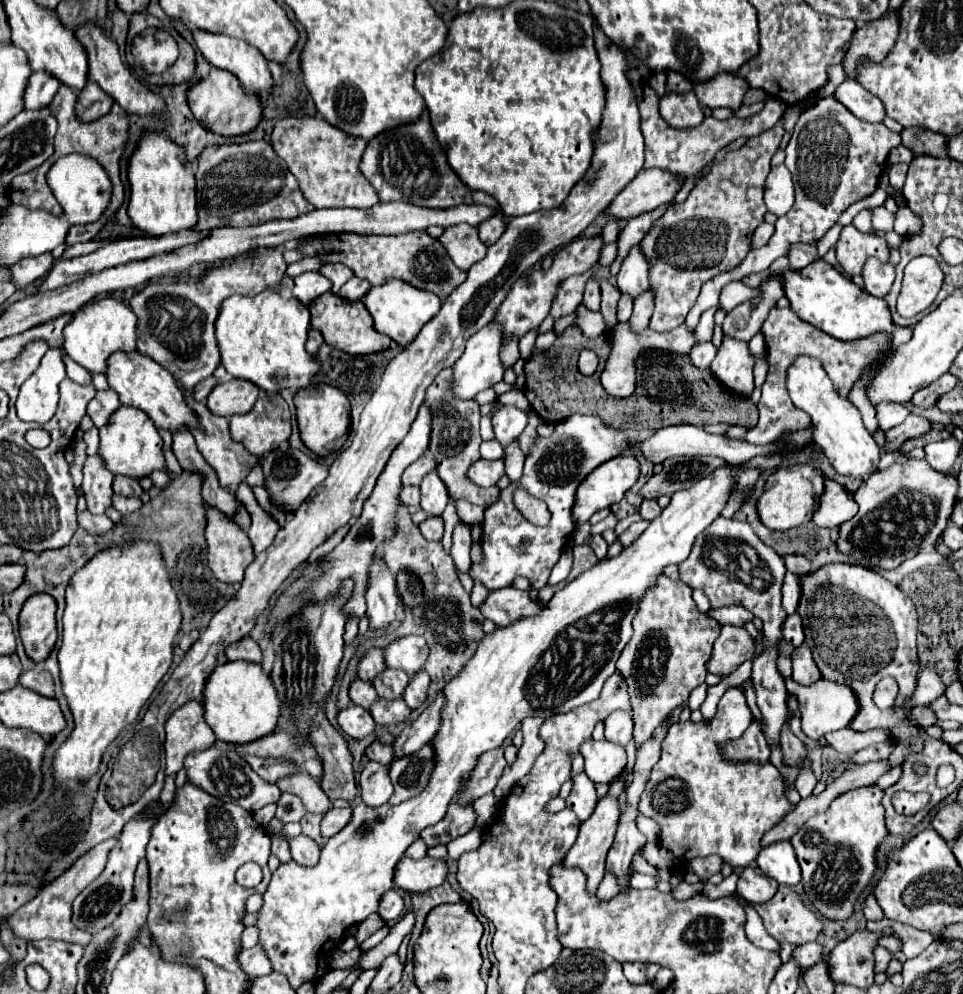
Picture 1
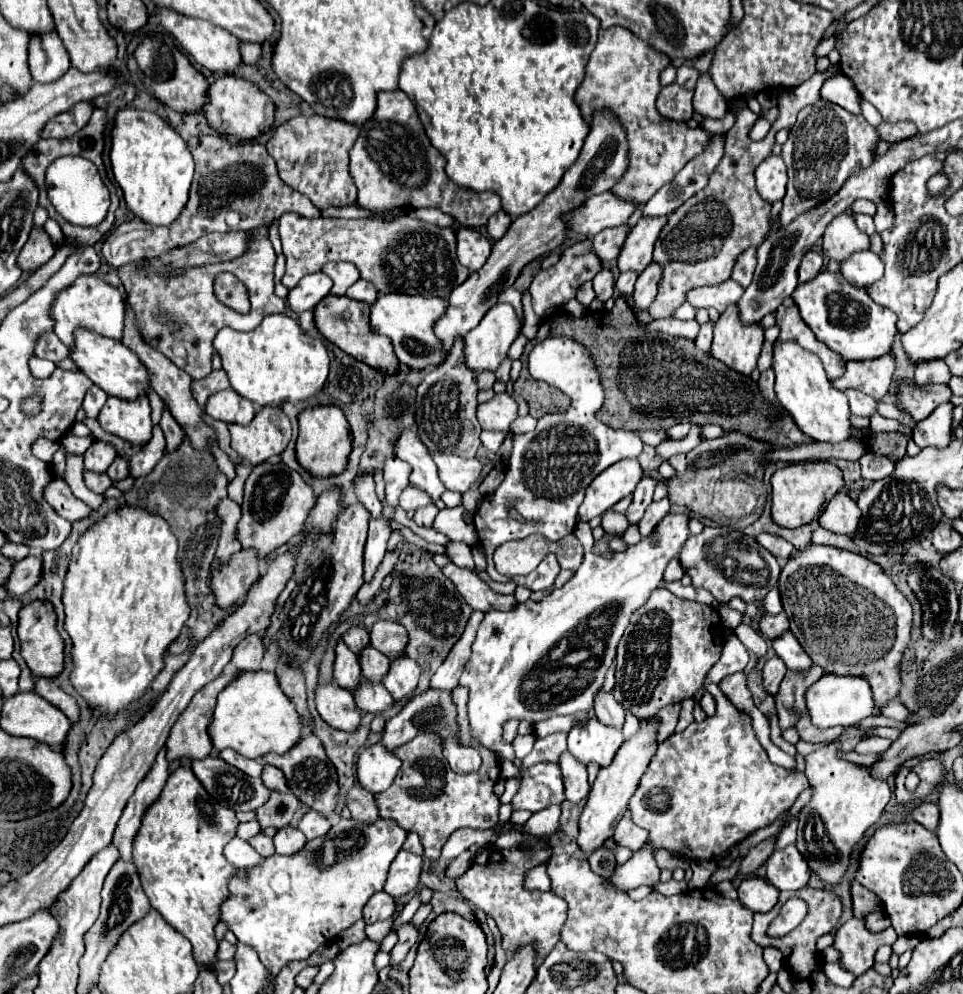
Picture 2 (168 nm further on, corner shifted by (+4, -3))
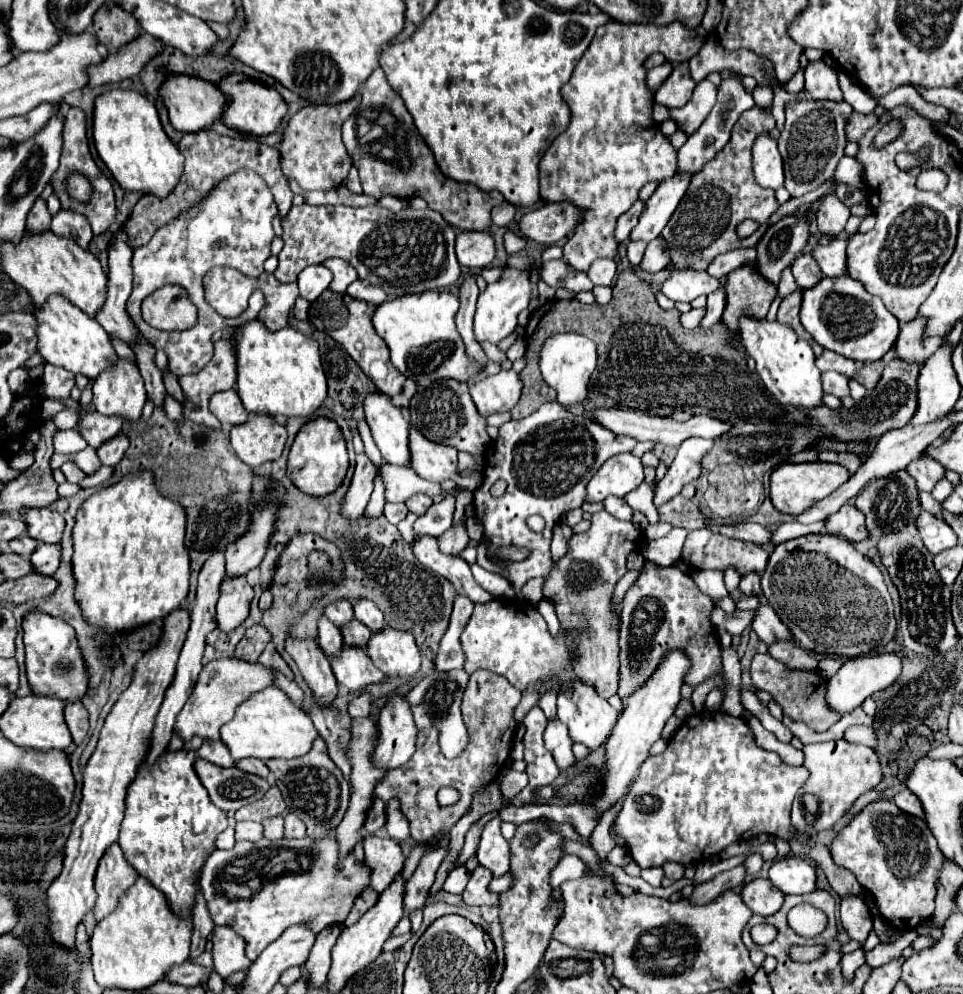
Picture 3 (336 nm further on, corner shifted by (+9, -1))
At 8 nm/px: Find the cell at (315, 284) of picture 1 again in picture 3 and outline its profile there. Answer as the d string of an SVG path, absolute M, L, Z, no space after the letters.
M315 264L315 266L307 266L301 274L299 274L299 294L309 300L309 302L315 302L323 290L329 288L333 280L333 274L331 270L327 270L323 264Z

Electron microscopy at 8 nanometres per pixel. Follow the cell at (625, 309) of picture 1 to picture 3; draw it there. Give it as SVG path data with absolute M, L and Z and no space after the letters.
M631 242L629 248L627 248L627 258L629 258L629 264L633 268L637 268L641 264L641 258L643 258L643 252L645 252L645 242Z

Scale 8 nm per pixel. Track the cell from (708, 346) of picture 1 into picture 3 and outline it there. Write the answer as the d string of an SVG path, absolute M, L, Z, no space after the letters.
M727 276L719 280L721 282L721 290L713 292L707 296L707 314L701 322L703 328L709 328L713 324L717 324L721 320L721 314L725 310L725 302L727 302L727 294L725 294L725 284L727 284Z

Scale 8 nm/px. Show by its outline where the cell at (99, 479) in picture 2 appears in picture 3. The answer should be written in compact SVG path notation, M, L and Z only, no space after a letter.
M65 462L63 466L61 466L61 472L65 474L65 478L67 478L67 482L79 482L81 478L85 478L85 474L77 468L77 464L73 464L73 462Z

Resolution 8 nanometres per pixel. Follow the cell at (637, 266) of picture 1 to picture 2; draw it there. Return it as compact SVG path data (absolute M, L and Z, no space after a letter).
M640 218L640 222L630 230L622 252L618 256L618 270L620 272L644 272L652 262L654 242L666 224L666 218Z

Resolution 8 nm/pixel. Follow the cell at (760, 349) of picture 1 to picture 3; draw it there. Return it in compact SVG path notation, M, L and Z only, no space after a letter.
M785 270L785 274L781 274L781 282L777 284L777 290L779 290L781 298L785 298L787 294L797 290L797 284L795 284L795 278L793 278L791 270Z

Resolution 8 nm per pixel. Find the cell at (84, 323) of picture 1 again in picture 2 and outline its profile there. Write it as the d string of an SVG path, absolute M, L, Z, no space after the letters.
M90 274L78 278L70 288L58 294L58 300L54 302L54 334L62 340L62 344L72 350L74 348L74 332L78 328L92 330L104 338L122 340L124 336L124 300L116 288L106 284L100 276Z

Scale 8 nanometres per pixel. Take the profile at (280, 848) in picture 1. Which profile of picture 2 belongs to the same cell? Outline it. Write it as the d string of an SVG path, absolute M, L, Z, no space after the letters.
M264 834L254 836L254 838L250 840L250 844L252 844L254 850L260 852L264 858L266 858L266 856L272 856L272 854L276 852L276 850L274 850L274 844L272 844L272 838L268 838L268 836L264 836Z

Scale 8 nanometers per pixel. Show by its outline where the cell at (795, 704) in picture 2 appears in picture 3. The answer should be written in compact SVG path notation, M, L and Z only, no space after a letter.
M775 640L767 648L767 652L773 658L777 658L797 670L815 670L819 664L819 658L821 658L821 654L813 654L813 652L797 646L797 642L793 642L793 640Z

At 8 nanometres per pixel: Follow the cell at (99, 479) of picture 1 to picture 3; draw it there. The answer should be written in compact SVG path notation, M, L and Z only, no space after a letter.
M91 410L81 414L81 420L77 422L75 428L87 440L89 446L97 448L103 442L117 436L121 432L121 424L123 418L105 418L103 414L97 414L97 410Z

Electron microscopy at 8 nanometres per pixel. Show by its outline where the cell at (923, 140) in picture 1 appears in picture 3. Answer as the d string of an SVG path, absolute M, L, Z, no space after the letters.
M851 112L849 120L847 120L847 126L845 126L845 136L849 142L857 142L865 130L869 130L873 124L877 122L877 116L871 112L871 114L859 114L859 112Z

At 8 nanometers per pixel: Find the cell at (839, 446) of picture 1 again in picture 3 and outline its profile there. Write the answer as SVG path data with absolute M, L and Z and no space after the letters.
M743 314L739 318L739 334L747 354L757 362L757 372L767 390L781 402L781 404L795 404L795 406L819 406L823 402L823 386L821 386L821 372L815 366L815 354L811 346L797 338L795 330L781 324L779 320L755 318L751 314Z

